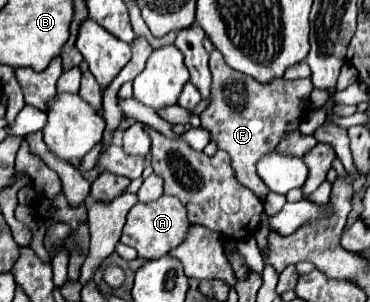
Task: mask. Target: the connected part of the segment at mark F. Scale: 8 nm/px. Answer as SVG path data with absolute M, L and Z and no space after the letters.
M210 52L210 72L212 72L212 98L208 108L200 114L200 126L210 132L210 140L216 142L218 150L230 154L230 166L236 180L252 190L260 200L266 198L268 188L256 176L256 160L264 152L272 152L284 138L286 130L296 130L302 122L302 100L308 100L312 94L312 82L306 80L274 80L272 84L256 84L250 76L244 76L228 64L224 64L220 52Z

